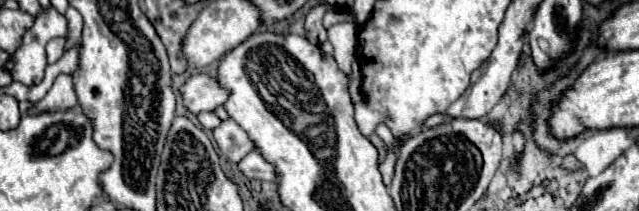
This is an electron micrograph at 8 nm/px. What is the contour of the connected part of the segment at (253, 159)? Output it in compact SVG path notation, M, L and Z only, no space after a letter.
M251 151L243 161L239 161L239 169L243 175L251 179L265 179L265 181L277 181L275 165L269 163L259 151Z

